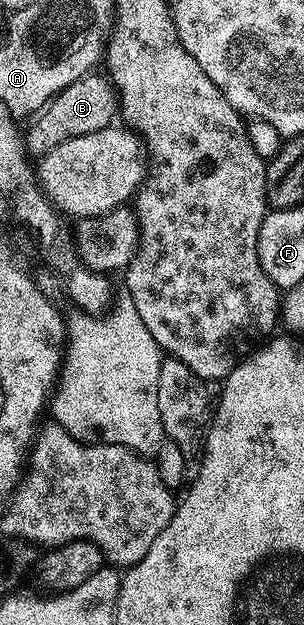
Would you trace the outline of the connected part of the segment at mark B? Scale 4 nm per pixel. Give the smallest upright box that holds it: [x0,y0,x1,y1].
[24,73,120,153]

